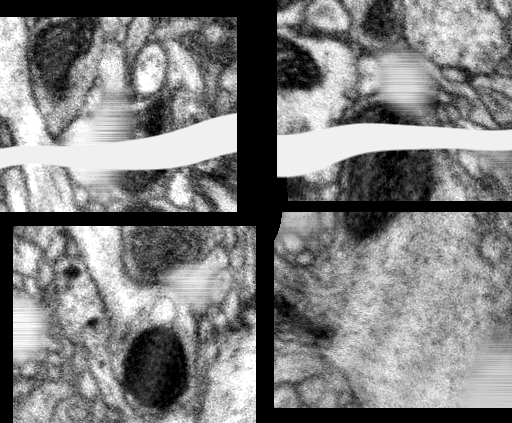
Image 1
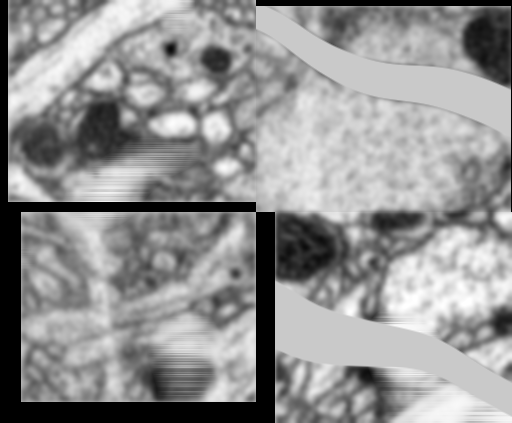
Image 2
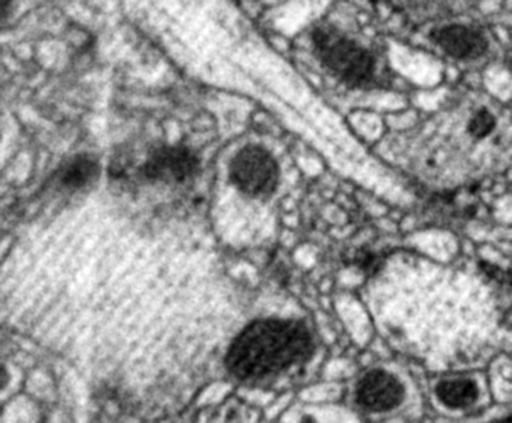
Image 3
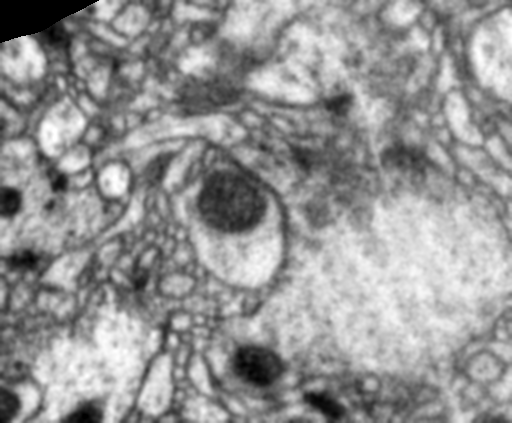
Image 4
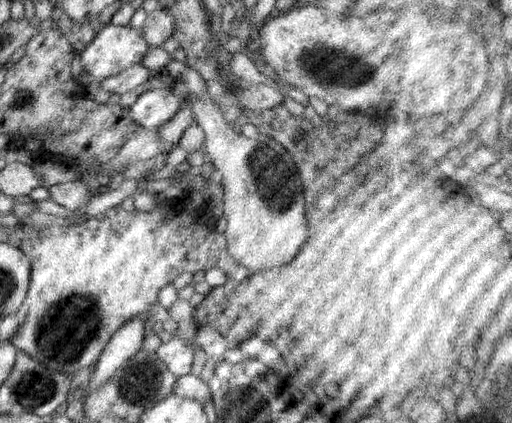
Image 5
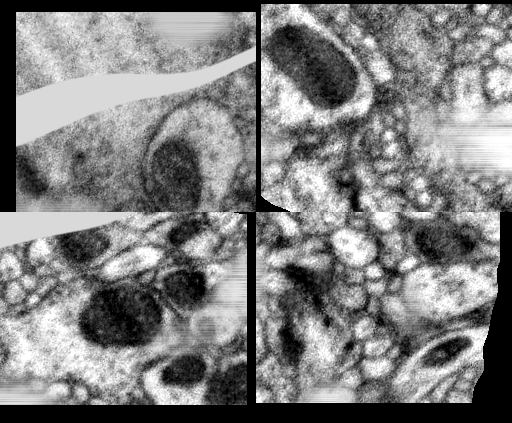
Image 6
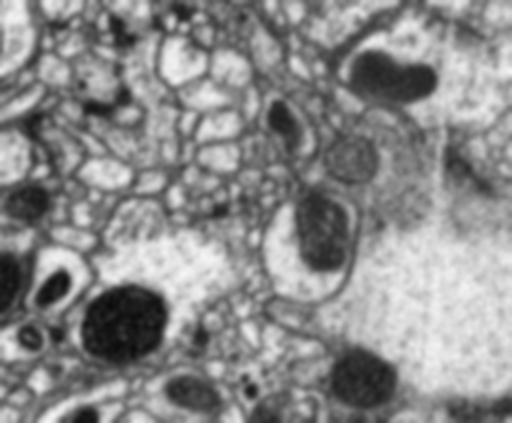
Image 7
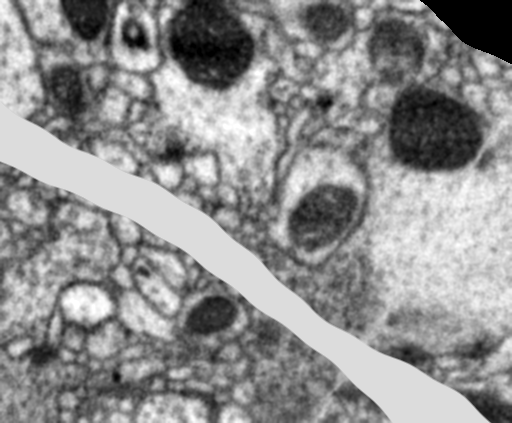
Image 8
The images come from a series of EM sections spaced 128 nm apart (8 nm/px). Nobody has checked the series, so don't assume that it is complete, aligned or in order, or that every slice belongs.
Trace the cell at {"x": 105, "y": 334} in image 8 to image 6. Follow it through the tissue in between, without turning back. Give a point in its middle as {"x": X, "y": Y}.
{"x": 470, "y": 104}

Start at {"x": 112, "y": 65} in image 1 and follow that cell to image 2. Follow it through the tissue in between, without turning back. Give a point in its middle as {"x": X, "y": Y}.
{"x": 147, "y": 95}

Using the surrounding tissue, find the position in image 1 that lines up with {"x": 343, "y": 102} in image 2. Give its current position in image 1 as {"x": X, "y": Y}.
{"x": 361, "y": 336}

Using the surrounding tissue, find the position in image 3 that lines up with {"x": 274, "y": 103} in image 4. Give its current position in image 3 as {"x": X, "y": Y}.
{"x": 187, "y": 91}

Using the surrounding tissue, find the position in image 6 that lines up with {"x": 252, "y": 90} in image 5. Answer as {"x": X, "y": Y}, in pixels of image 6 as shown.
{"x": 411, "y": 71}

